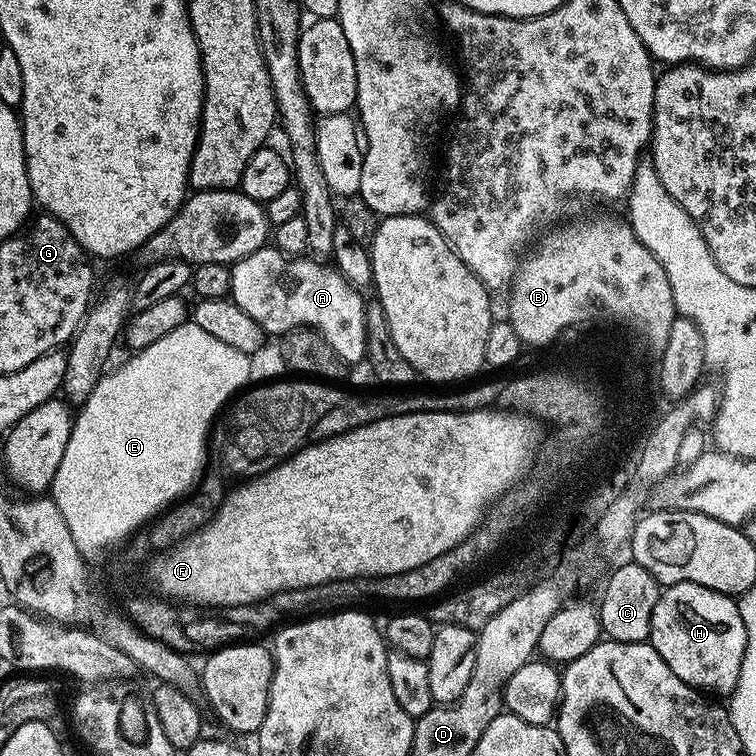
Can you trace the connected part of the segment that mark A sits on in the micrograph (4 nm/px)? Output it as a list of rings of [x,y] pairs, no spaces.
[[[267,247],[260,248],[231,265],[230,298],[241,310],[250,314],[265,333],[292,332],[307,326],[316,329],[325,340],[335,342],[348,332],[346,325],[352,317],[366,316],[366,308],[360,301],[361,293],[351,287],[335,267],[323,268],[312,260],[296,258],[288,268],[288,276],[292,280],[268,280],[268,251]]]

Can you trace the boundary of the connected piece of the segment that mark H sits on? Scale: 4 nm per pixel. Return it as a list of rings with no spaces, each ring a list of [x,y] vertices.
[[[690,582],[669,584],[661,591],[652,611],[650,643],[656,647],[658,654],[662,654],[666,666],[670,666],[670,670],[674,670],[674,674],[678,674],[678,678],[682,678],[682,682],[686,682],[691,688],[707,690],[709,693],[724,692],[724,694],[731,694],[736,689],[748,641],[744,625],[746,616],[745,613],[740,613],[736,603],[737,601],[731,596]]]

